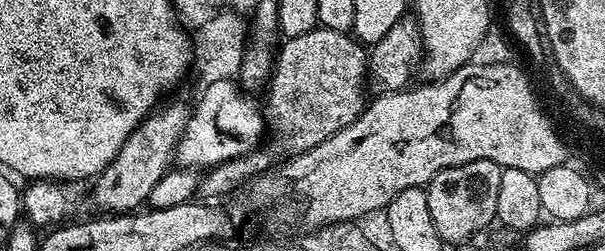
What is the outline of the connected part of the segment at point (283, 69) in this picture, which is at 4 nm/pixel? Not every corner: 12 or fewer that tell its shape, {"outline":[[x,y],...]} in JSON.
{"outline":[[316,28],[278,47],[265,122],[300,154],[363,111],[368,51]]}

